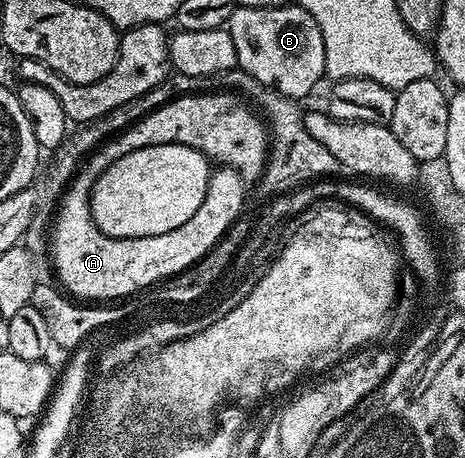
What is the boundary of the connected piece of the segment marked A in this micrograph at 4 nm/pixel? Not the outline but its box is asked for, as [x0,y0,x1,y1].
[50,95,246,301]

